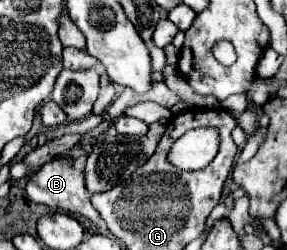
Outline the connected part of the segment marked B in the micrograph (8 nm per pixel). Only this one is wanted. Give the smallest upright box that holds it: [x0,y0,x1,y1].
[27,160,99,222]

